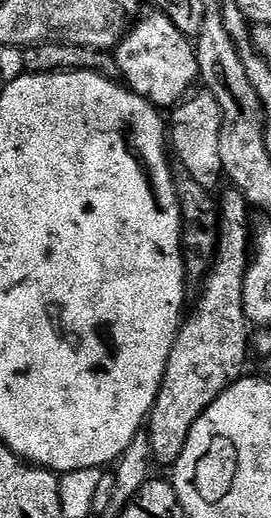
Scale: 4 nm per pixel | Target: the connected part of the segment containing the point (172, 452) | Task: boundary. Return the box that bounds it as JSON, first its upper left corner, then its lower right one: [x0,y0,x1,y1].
[147,192,251,467]

